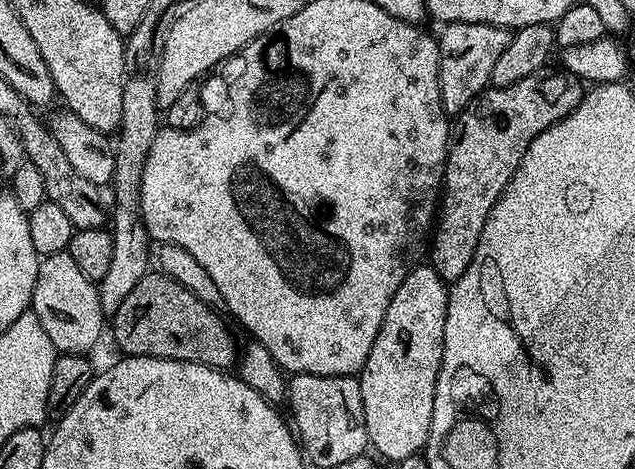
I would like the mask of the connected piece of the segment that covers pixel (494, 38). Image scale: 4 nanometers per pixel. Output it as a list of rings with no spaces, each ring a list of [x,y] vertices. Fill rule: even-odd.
[[[452,22],[442,27],[443,35],[438,35],[439,44],[439,100],[443,105],[443,113],[447,116],[458,116],[469,103],[475,101],[484,90],[488,89],[493,72],[493,64],[497,64],[501,52],[511,42],[512,31],[501,26],[490,26],[480,22]]]

